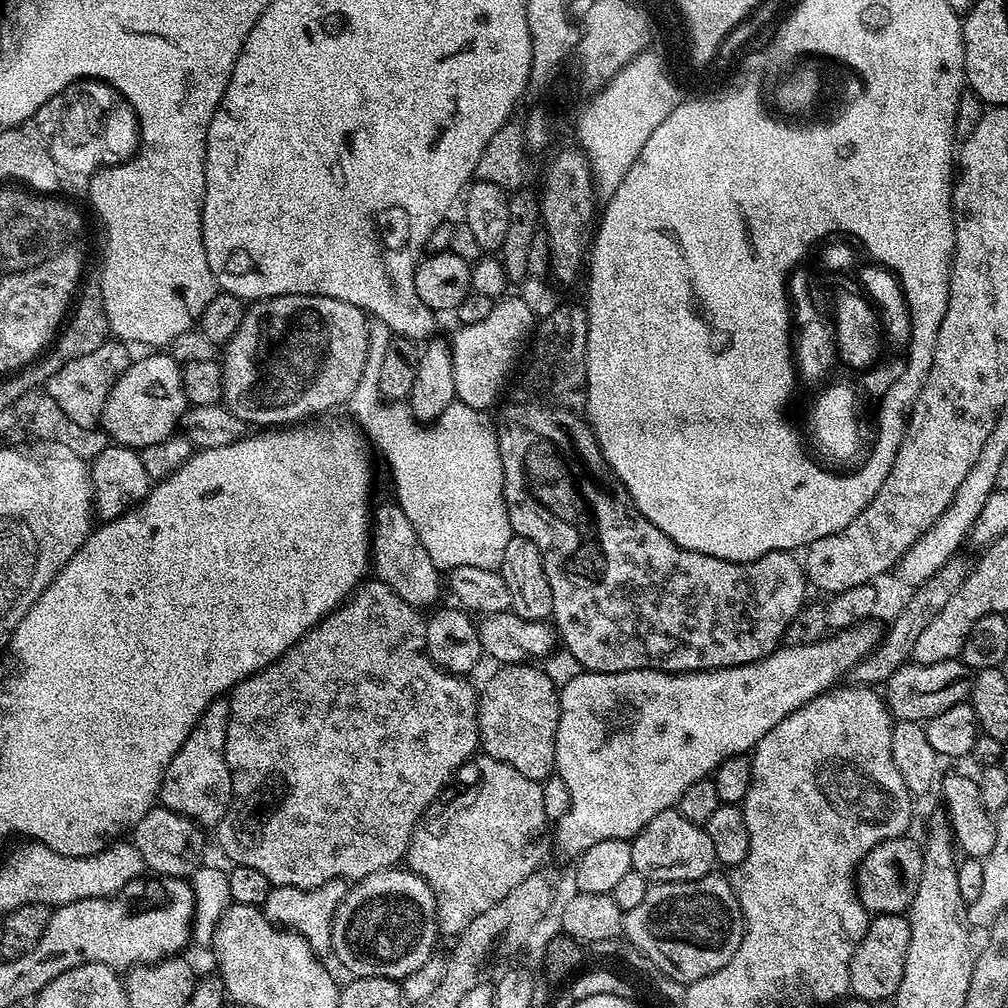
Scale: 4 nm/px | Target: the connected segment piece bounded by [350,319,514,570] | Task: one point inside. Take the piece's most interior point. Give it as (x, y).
(448, 476)

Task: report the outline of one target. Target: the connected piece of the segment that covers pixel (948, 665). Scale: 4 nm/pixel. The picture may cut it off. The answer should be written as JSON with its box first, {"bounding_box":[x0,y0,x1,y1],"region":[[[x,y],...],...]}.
{"bounding_box":[882,658,973,723],"region":[[[958,658],[933,664],[909,662],[890,676],[882,694],[893,719],[925,723],[950,710],[950,706],[965,703],[972,694],[973,675],[973,669],[968,668]]]}

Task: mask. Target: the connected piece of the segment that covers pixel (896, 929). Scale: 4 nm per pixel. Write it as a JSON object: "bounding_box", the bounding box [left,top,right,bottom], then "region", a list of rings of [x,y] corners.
{"bounding_box":[849,915,910,1004],"region":[[[875,915],[868,925],[862,942],[851,959],[851,982],[849,989],[859,1000],[875,1004],[886,998],[895,997],[896,990],[903,980],[905,958],[909,950],[910,924],[905,915]]]}

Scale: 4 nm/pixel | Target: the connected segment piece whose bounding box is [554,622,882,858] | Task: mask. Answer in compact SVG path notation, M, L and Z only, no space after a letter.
M865 622L855 624L849 628L842 628L833 631L818 642L810 642L810 646L790 646L779 647L771 652L766 658L758 662L750 662L742 666L733 668L719 668L709 672L659 672L658 670L626 670L625 672L589 672L584 670L578 674L578 678L573 678L564 688L560 689L560 721L558 722L558 734L556 735L556 772L566 782L570 790L570 810L561 820L554 824L554 844L561 848L566 855L571 858L579 858L583 852L590 850L594 842L603 840L626 840L631 841L658 814L662 814L667 808L676 808L680 803L682 794L686 794L689 786L694 786L694 782L707 780L715 773L716 768L726 758L731 756L742 756L751 753L755 749L756 743L782 718L786 718L806 702L818 698L824 692L830 692L837 687L847 677L848 672L858 662L865 660L870 655L876 645L880 643L882 628L876 622Z

